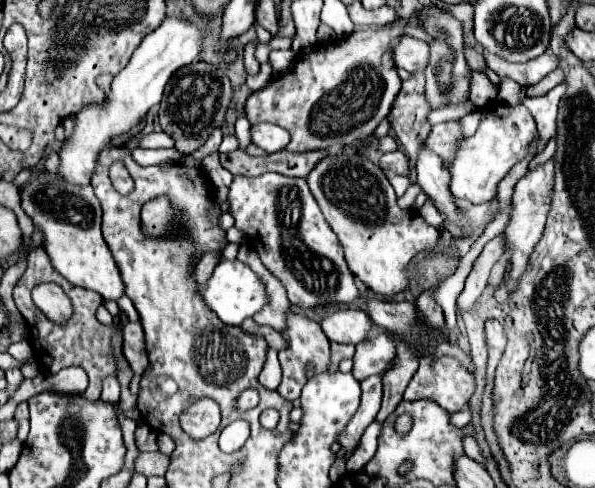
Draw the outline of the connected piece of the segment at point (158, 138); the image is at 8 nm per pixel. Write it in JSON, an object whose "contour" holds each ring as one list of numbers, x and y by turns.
{"contour":[[155,132,149,136,141,138,141,146,143,148,173,148,175,142,171,136,167,136,165,132]]}

